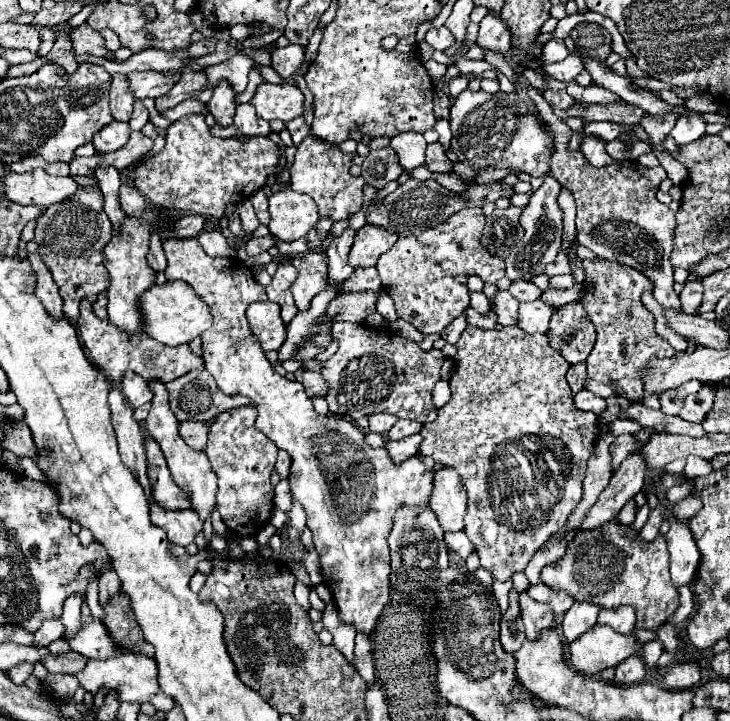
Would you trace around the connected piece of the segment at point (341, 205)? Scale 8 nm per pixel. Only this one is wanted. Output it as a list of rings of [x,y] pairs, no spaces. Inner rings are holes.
[[[307,136],[299,144],[295,164],[291,166],[291,190],[309,194],[319,208],[319,218],[331,218],[333,222],[347,220],[363,208],[363,186],[366,183],[363,177],[349,174],[351,158],[351,154],[343,154],[335,144]]]

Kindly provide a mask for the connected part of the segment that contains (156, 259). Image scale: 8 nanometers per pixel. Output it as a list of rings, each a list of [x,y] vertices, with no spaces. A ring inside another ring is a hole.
[[[151,232],[147,262],[149,262],[149,266],[151,266],[155,272],[165,270],[165,254],[163,254],[163,248],[161,248],[161,236],[159,236],[157,232]]]

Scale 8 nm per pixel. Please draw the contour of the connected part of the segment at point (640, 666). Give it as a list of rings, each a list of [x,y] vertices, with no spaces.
[[[639,654],[629,656],[627,660],[615,666],[615,682],[617,684],[635,684],[645,676],[645,664]]]

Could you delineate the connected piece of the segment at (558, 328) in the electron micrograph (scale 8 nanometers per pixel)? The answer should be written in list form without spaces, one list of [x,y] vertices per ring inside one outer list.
[[[579,302],[565,304],[555,312],[547,336],[569,364],[585,362],[595,346],[595,330]]]

